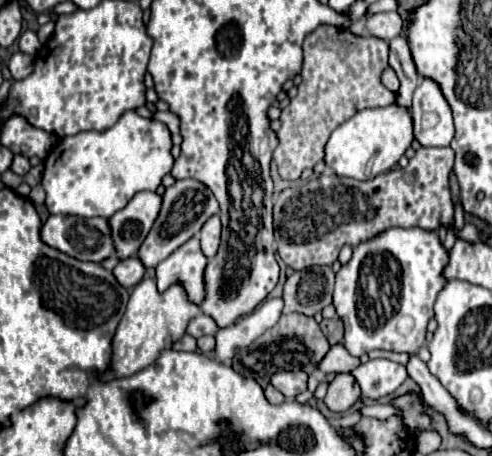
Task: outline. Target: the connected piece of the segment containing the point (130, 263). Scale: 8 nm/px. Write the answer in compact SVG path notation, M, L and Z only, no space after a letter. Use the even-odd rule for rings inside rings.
M131 256L131 258L123 260L123 262L119 262L119 264L115 266L113 274L115 274L117 282L119 282L123 288L131 288L131 286L135 286L135 284L143 278L145 268L143 268L143 264L141 264L137 258Z

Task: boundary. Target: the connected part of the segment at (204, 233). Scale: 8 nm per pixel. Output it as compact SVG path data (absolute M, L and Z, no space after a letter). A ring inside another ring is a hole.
M211 216L201 228L201 250L209 260L217 254L219 236L221 236L221 220L219 216Z

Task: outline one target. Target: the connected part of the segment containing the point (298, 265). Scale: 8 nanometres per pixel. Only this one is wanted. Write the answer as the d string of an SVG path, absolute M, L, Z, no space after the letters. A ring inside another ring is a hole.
M421 146L417 154L409 160L407 168L389 170L373 180L361 182L353 178L339 178L335 174L323 174L297 188L287 188L277 196L273 206L277 252L281 254L283 262L293 270L305 270L311 266L333 264L343 244L357 246L361 240L367 240L393 226L401 226L401 228L421 226L425 230L437 230L441 224L449 226L453 224L453 202L449 192L451 168L453 168L453 150L449 146L447 148Z

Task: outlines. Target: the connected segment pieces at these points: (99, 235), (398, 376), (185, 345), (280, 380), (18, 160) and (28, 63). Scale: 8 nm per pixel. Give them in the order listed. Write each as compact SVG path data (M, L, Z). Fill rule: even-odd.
M49 216L49 220L41 228L41 238L51 248L57 248L65 252L71 258L85 260L85 262L97 262L101 264L109 256L115 254L111 228L107 218L79 218L79 216Z
M369 360L351 372L361 386L361 396L379 400L393 394L407 378L403 364L391 360Z
M185 334L185 336L181 336L181 340L177 340L177 342L173 344L173 348L175 348L175 350L185 350L185 352L195 352L195 350L197 350L197 342L195 342L193 336Z
M277 372L271 376L271 384L285 398L295 398L307 390L307 374L305 372Z
M17 154L17 156L13 158L13 166L11 166L11 170L13 170L15 174L19 174L19 176L25 176L25 174L29 172L29 168L31 168L31 164L29 164L29 160L27 160L25 156Z
M13 54L7 62L9 70L11 70L11 76L15 80L23 80L25 76L31 74L33 70L33 56L27 56L27 54Z

